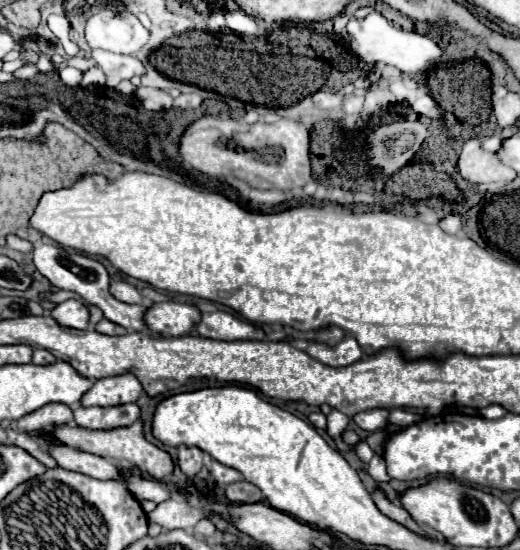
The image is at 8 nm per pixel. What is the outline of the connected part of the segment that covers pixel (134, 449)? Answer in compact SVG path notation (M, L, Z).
M136 421L128 429L110 429L110 431L90 431L90 429L62 425L60 429L54 429L52 433L56 435L56 439L60 443L76 447L80 451L86 451L86 453L92 453L92 455L98 455L104 459L118 459L118 461L126 459L130 465L134 465L136 469L140 469L142 473L148 473L152 479L158 479L158 481L166 479L174 471L170 453L144 439L144 423L142 421Z

